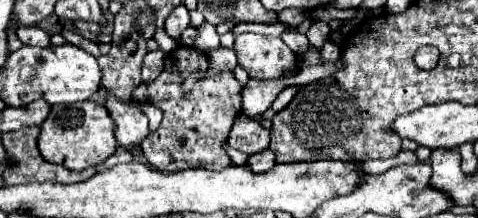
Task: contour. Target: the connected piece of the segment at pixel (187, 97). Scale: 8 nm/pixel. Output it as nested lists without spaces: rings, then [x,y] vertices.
[[[178,45],[172,53],[166,55],[166,65],[160,77],[148,85],[140,85],[136,89],[136,101],[152,101],[164,113],[164,119],[158,131],[150,133],[144,139],[142,153],[146,159],[160,171],[172,173],[182,171],[188,167],[208,167],[208,169],[226,169],[232,165],[230,155],[226,153],[224,145],[228,141],[228,131],[232,127],[232,119],[242,111],[240,109],[240,91],[242,85],[236,81],[232,71],[212,73],[202,79],[190,93],[180,89],[180,81],[170,79],[170,75],[186,75],[188,69],[210,69],[210,59],[204,51],[196,47]]]

